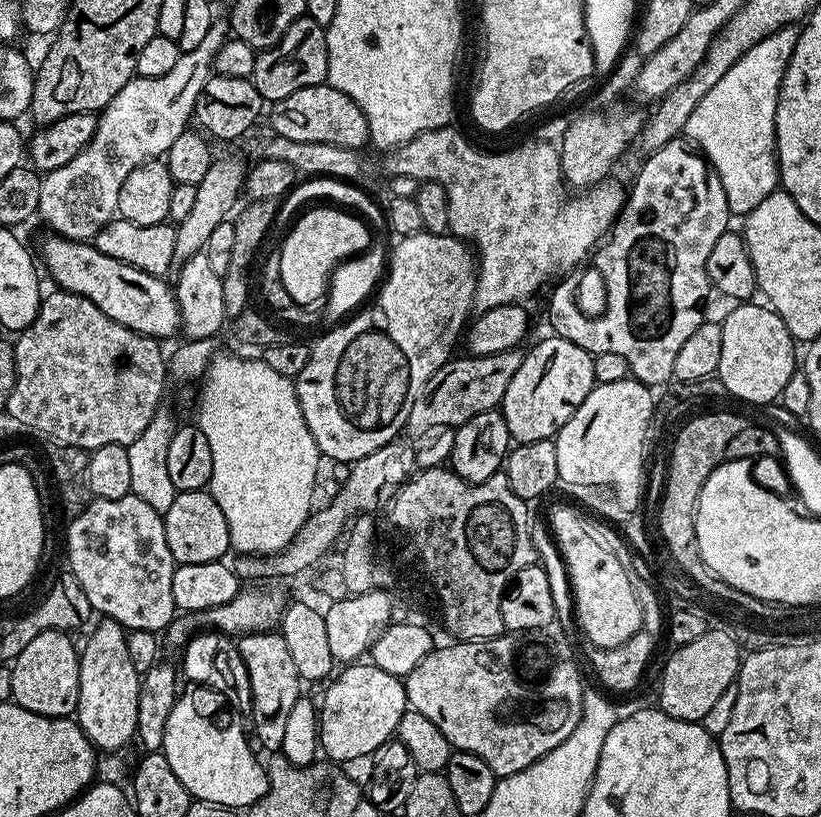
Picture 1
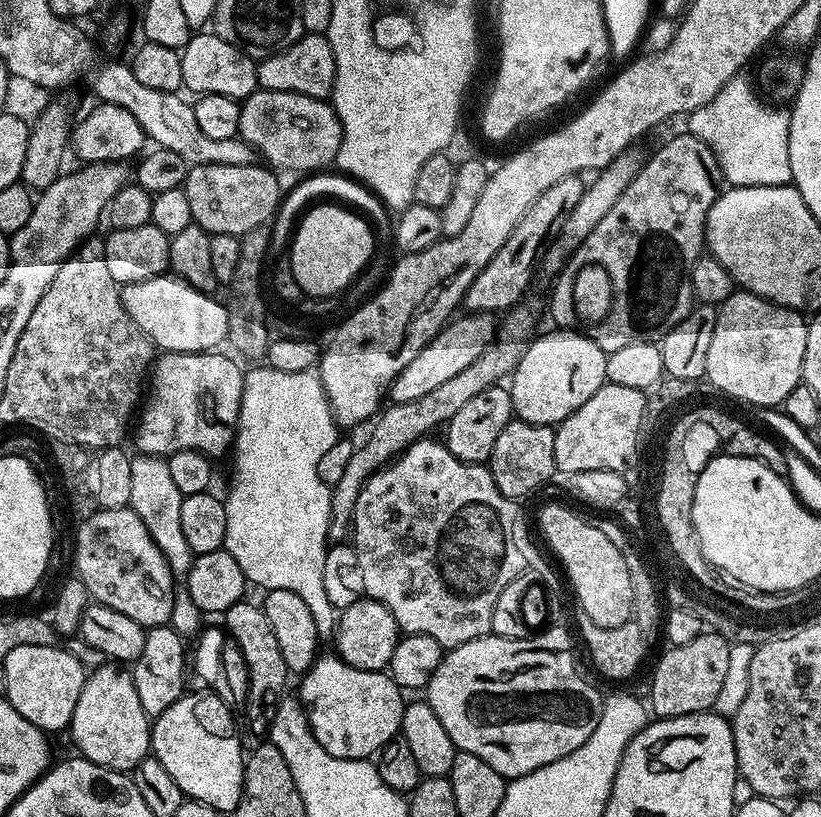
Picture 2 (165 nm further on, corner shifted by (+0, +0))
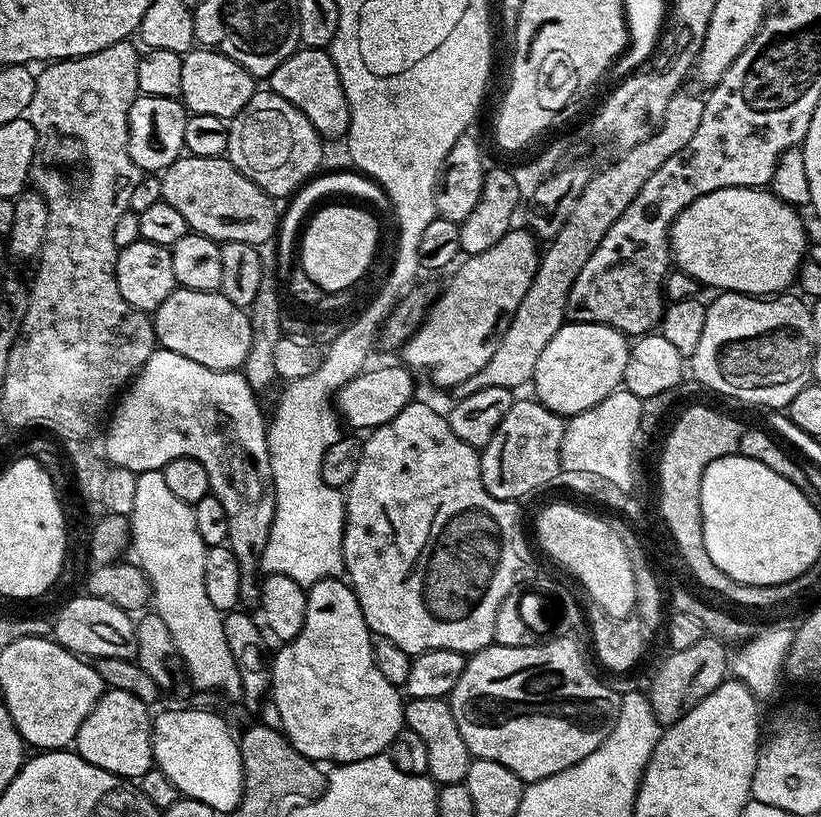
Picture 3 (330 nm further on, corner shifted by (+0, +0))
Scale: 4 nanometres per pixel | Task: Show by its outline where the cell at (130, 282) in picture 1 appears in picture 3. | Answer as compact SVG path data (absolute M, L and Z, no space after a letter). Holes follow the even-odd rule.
M179 286L172 289L154 313L156 339L160 348L182 354L210 370L234 372L243 369L251 350L249 313L234 306L223 292L199 292Z

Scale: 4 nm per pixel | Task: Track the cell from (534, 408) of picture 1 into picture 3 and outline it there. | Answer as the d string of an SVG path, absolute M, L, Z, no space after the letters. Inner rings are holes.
M565 322L550 338L538 366L534 366L531 387L536 387L535 399L559 416L571 418L582 410L590 410L602 398L617 391L624 383L628 361L629 337L617 328L605 324Z

